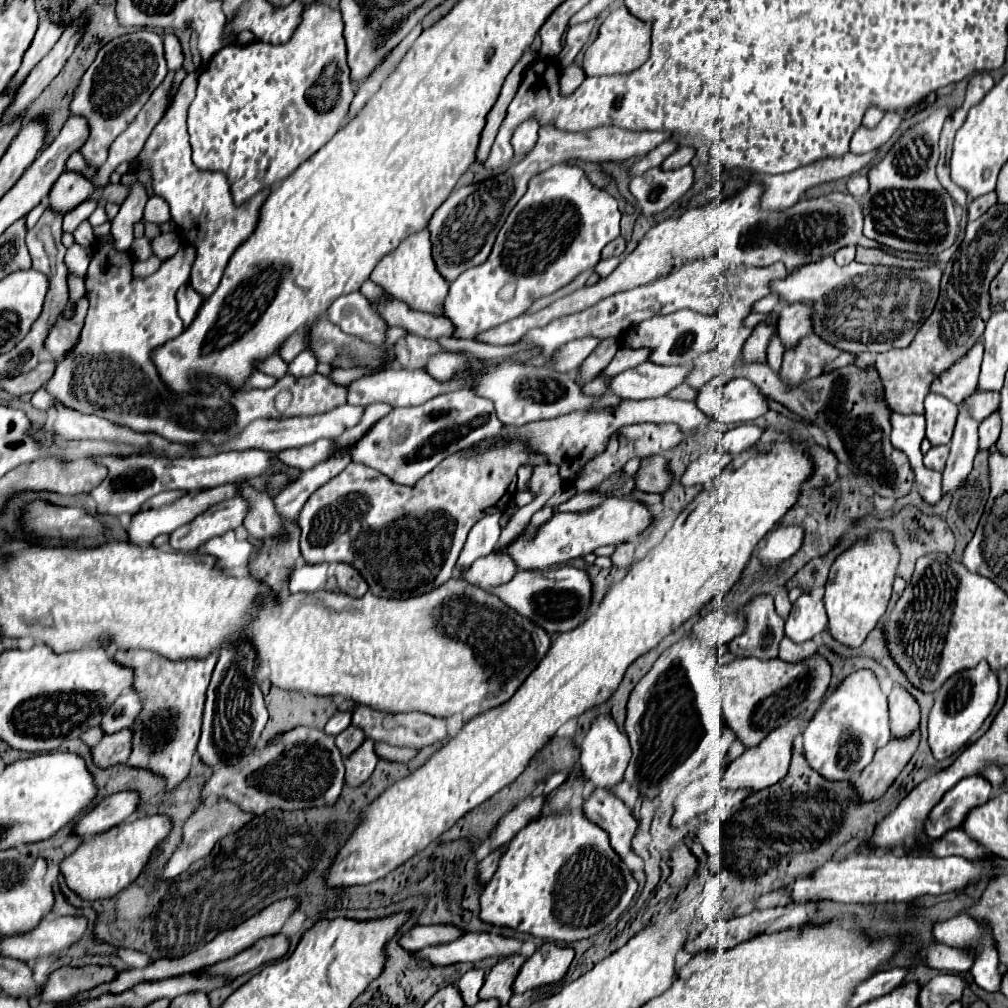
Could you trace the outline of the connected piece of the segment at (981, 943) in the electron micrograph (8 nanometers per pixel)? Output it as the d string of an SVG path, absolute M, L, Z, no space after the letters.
M959 913L957 917L937 923L935 929L935 939L939 939L939 943L945 943L949 947L957 947L957 949L965 949L967 953L971 953L973 957L973 965L971 965L971 975L975 979L975 983L985 989L985 991L999 991L999 983L1001 983L1001 973L997 971L997 963L999 963L999 953L997 953L997 943L993 941L993 933L991 929L985 925L985 921L975 919L969 913Z

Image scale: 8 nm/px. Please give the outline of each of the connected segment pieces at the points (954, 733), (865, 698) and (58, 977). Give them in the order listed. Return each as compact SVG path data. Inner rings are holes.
M981 661L973 669L963 669L961 673L955 673L945 681L945 685L935 695L935 705L929 715L929 745L937 761L943 761L945 757L959 751L971 735L983 725L983 721L989 717L991 709L995 707L999 697L999 679L997 673L989 669L987 661Z
M859 669L853 671L851 675L847 675L837 689L829 691L829 695L823 699L821 707L815 711L813 719L809 721L805 733L805 757L809 761L809 765L821 773L827 779L853 779L855 775L859 775L873 759L875 751L879 747L883 747L891 735L889 735L889 703L887 703L887 695L881 691L877 675L871 669Z
M111 965L59 967L47 977L47 981L41 989L39 1001L45 1001L45 1003L65 1001L65 997L73 997L77 993L95 989L97 985L101 985L105 981L113 981L115 975L117 975L117 971Z

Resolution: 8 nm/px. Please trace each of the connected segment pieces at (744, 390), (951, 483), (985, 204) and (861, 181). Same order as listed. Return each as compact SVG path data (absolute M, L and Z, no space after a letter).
M733 379L721 387L707 383L697 389L697 407L719 423L753 421L767 411L767 403L749 379Z
M961 409L951 439L951 453L943 471L943 493L953 493L969 477L969 471L973 467L973 457L979 449L977 427L979 423L965 409Z
M993 191L993 193L987 193L985 197L977 197L977 199L973 199L971 203L969 203L969 219L973 221L975 217L979 217L979 215L983 215L991 205L995 205L997 203L997 193Z
M859 173L859 175L849 177L849 181L847 181L847 191L849 191L851 195L855 195L857 199L861 199L861 197L865 195L865 189L869 189L869 179L867 179L865 173Z

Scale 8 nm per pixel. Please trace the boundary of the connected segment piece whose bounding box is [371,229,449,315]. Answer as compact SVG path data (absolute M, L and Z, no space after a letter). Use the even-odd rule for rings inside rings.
M427 229L411 235L401 243L397 251L385 255L373 269L371 281L383 287L387 293L391 293L395 299L405 301L411 309L443 315L443 303L445 303L445 297L449 295L449 281L445 281L445 277L437 273L437 265L431 257L431 241L429 241Z

